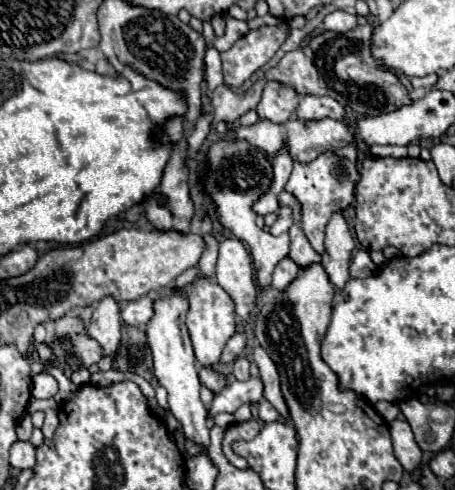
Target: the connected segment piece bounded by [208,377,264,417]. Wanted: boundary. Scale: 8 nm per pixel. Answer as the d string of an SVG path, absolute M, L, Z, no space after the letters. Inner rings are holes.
M252 377L244 383L234 381L230 387L226 387L220 395L214 397L214 403L208 409L210 417L216 417L218 413L234 413L242 403L258 403L264 397L264 385L260 377Z

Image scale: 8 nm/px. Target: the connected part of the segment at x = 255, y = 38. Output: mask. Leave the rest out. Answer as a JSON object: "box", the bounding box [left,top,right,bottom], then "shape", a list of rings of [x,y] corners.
{"box":[222,25,288,85],"shape":[[[288,25],[250,29],[242,35],[230,51],[222,53],[224,83],[242,85],[252,73],[256,73],[264,63],[268,63],[280,49],[288,35]]]}

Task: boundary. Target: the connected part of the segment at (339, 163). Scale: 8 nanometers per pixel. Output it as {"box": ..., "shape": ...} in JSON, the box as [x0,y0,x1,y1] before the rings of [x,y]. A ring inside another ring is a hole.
{"box":[284,145,358,253],"shape":[[[356,145],[340,147],[336,153],[322,153],[312,159],[308,165],[294,163],[292,175],[284,187],[284,191],[292,193],[302,207],[302,231],[316,253],[324,253],[324,231],[334,213],[348,209],[354,201],[354,189],[358,185],[358,167],[356,167],[358,149]]]}

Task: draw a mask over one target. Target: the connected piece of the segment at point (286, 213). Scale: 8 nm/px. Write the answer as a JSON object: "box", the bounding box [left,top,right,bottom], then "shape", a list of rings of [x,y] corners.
{"box":[270,205,292,235],"shape":[[[280,205],[278,219],[270,227],[270,233],[272,235],[280,235],[280,233],[286,233],[290,227],[292,227],[292,209],[288,209],[286,205]]]}

